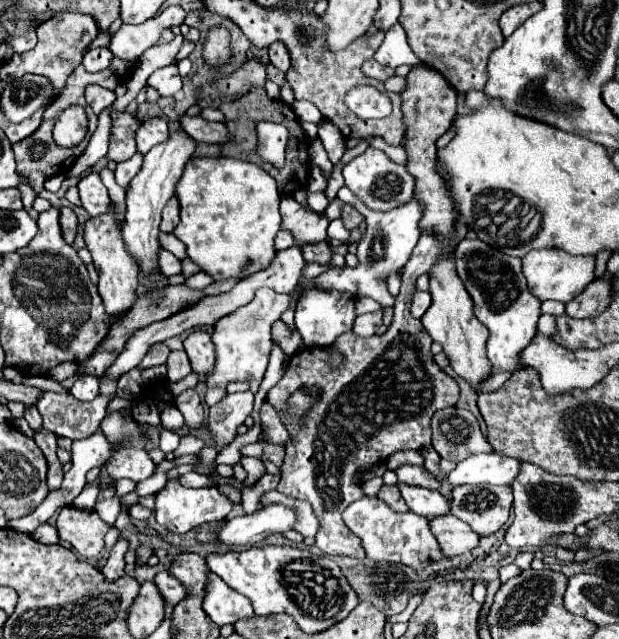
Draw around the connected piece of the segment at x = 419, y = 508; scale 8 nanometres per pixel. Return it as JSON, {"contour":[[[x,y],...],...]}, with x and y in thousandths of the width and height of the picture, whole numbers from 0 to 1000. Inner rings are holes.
{"contour":[[[643,756],[643,762],[666,803],[682,806],[682,809],[714,809],[727,803],[727,787],[714,772],[695,768],[685,762],[662,762],[649,756]]]}

